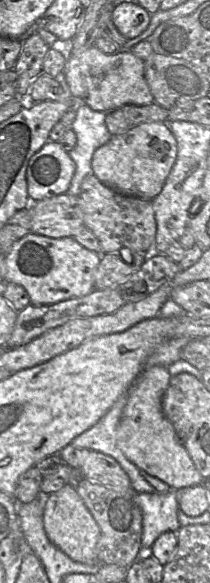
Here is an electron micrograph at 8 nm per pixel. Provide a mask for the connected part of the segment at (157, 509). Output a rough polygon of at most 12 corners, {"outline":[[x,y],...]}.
{"outline":[[177,490],[138,493],[142,550],[167,531],[177,532]]}

